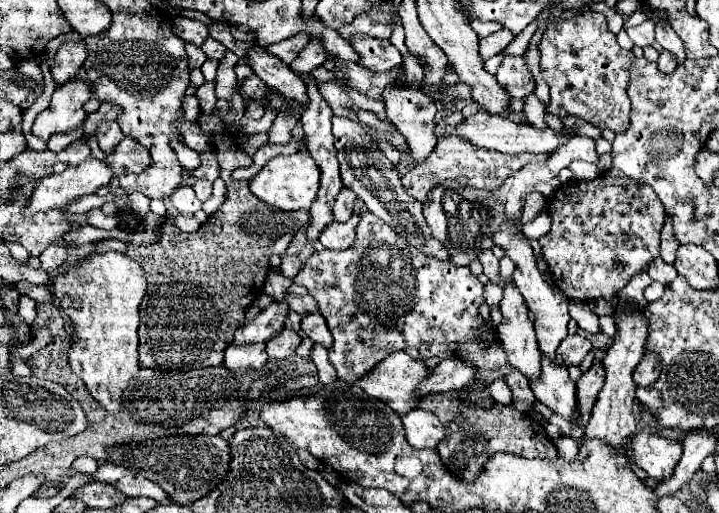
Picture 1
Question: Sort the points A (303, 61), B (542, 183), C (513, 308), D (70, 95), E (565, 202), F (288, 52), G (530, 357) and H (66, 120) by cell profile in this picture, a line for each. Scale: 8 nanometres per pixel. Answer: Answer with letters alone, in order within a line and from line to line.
A
B
C G
D H
E
F

